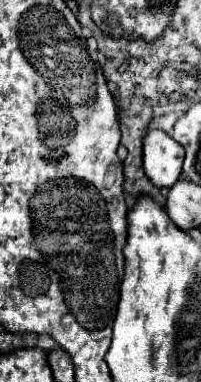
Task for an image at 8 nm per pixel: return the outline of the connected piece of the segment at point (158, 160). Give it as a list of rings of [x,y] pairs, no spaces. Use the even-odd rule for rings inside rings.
[[[151,130],[143,140],[143,168],[157,188],[171,188],[181,178],[185,150],[161,130]]]

